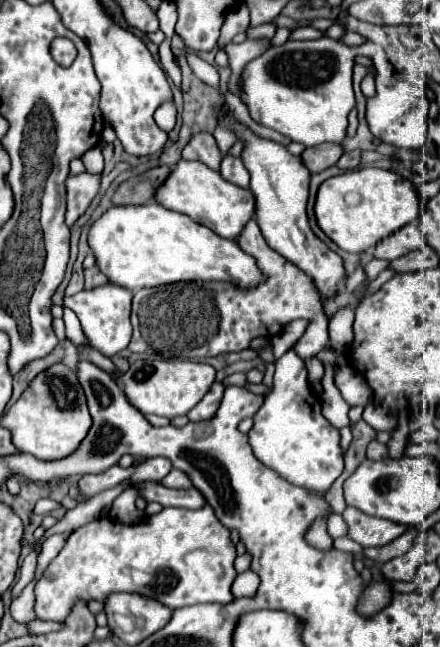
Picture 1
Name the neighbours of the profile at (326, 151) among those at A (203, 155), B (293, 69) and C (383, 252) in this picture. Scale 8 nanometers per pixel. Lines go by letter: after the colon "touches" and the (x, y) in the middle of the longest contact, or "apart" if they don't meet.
A: apart
B: touches (324, 142)
C: apart

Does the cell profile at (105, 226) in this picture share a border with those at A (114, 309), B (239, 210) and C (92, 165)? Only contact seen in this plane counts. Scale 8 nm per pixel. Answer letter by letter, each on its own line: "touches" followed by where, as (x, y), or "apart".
A: touches (121, 286)
B: touches (194, 220)
C: apart

